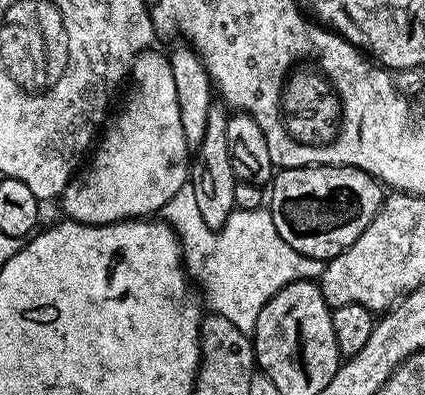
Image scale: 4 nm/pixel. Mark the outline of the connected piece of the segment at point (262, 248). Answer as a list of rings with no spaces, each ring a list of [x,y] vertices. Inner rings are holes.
[[[192,182],[179,186],[179,194],[175,194],[175,198],[171,198],[171,202],[163,205],[160,215],[163,217],[164,223],[177,233],[181,241],[183,267],[199,285],[204,303],[208,307],[210,304],[213,307],[210,309],[216,315],[227,318],[227,322],[235,322],[235,326],[239,326],[239,330],[250,334],[259,322],[259,314],[263,310],[263,306],[267,306],[267,302],[271,302],[271,298],[275,298],[275,294],[279,294],[279,290],[283,290],[283,286],[291,286],[291,282],[300,280],[316,281],[326,266],[326,261],[307,258],[303,254],[299,254],[299,250],[287,246],[287,242],[283,242],[283,238],[279,238],[279,230],[275,230],[275,222],[271,218],[268,207],[265,206],[256,210],[238,208],[229,215],[223,227],[216,230],[209,228],[207,222],[203,222],[203,218],[199,215],[199,205],[195,202],[195,186]]]

